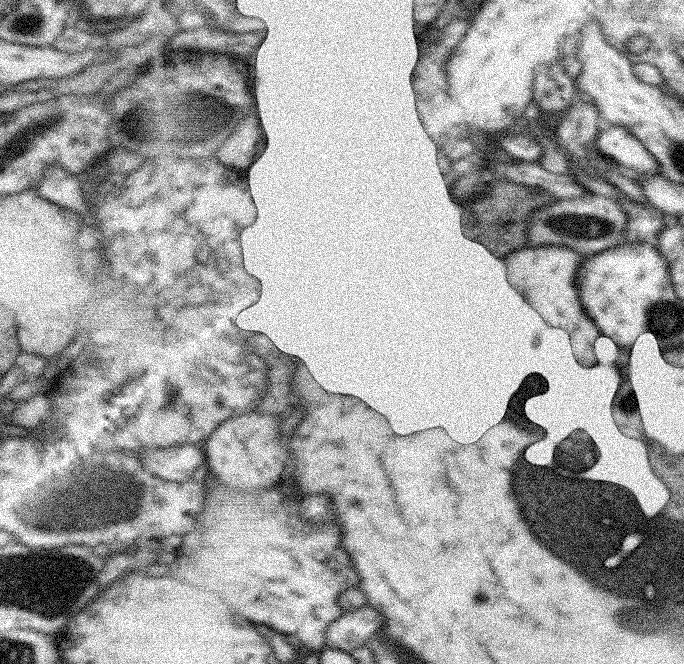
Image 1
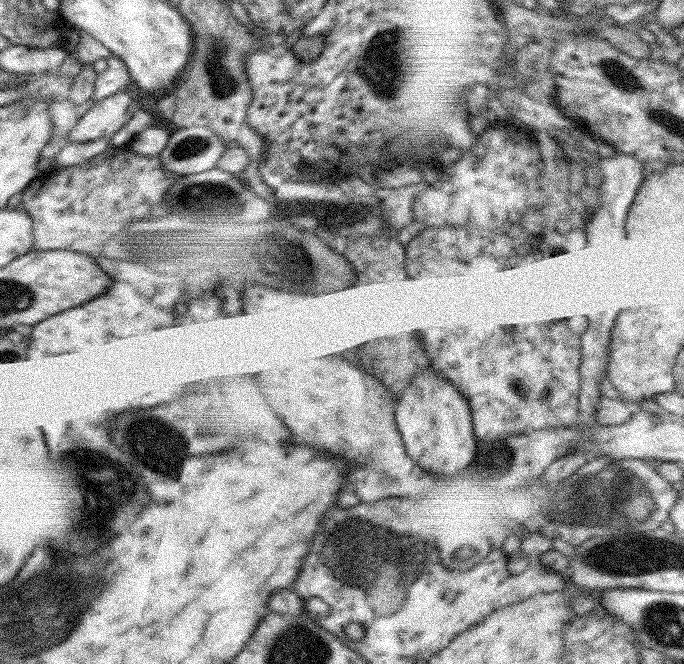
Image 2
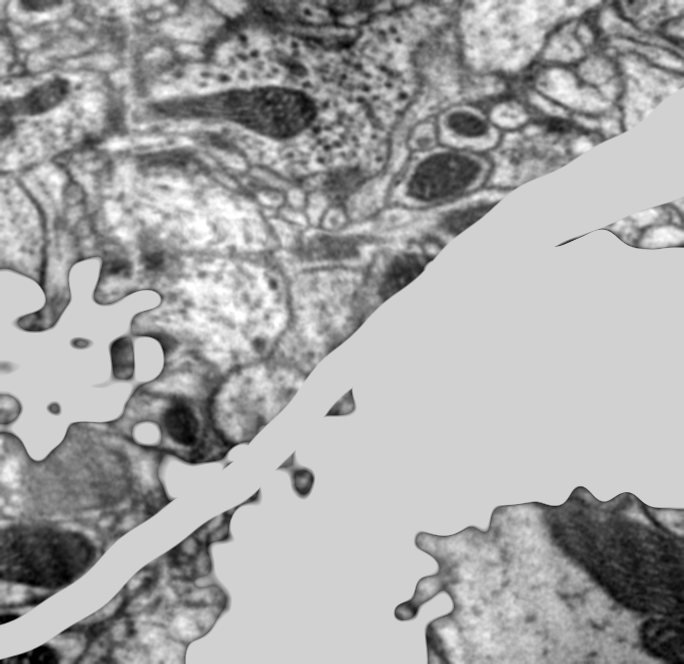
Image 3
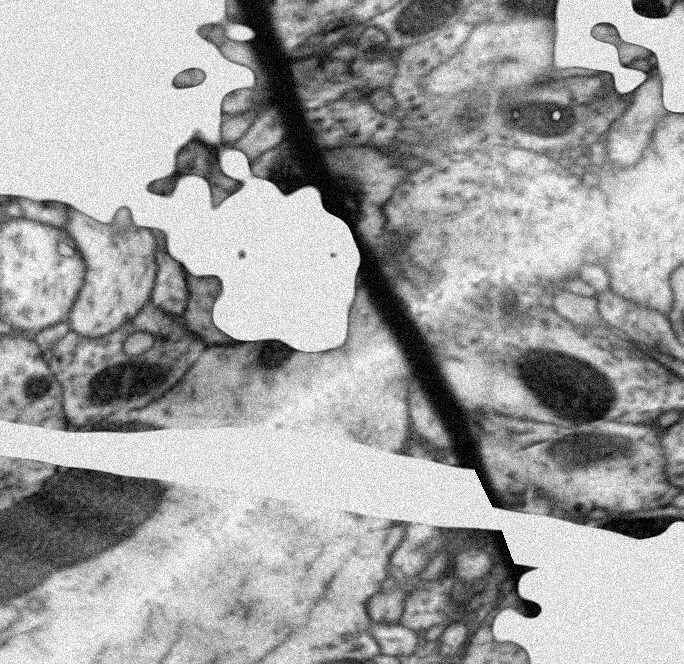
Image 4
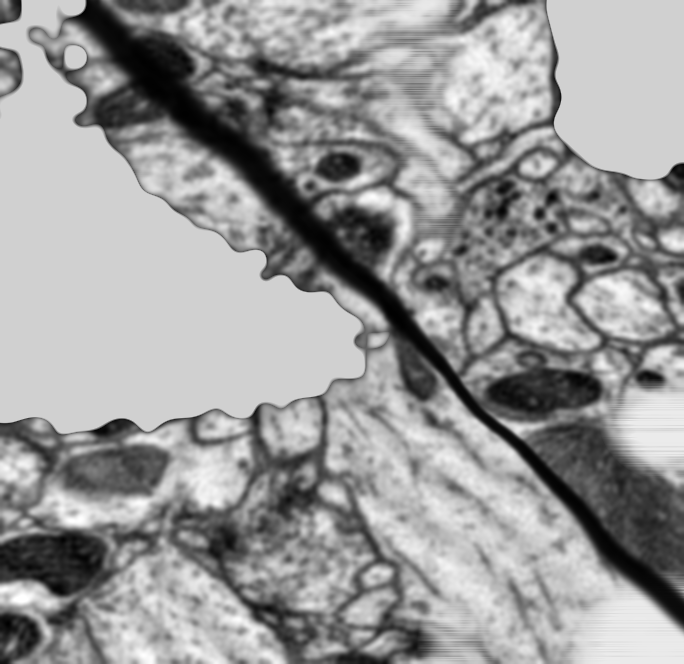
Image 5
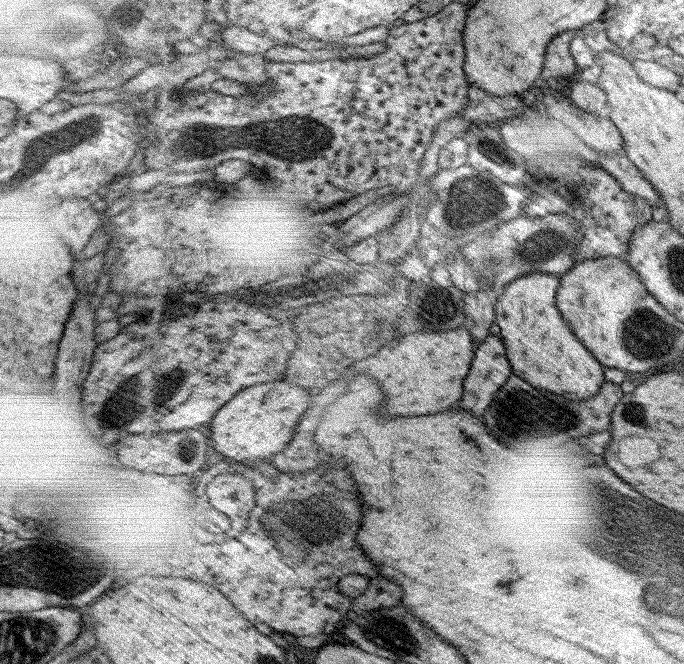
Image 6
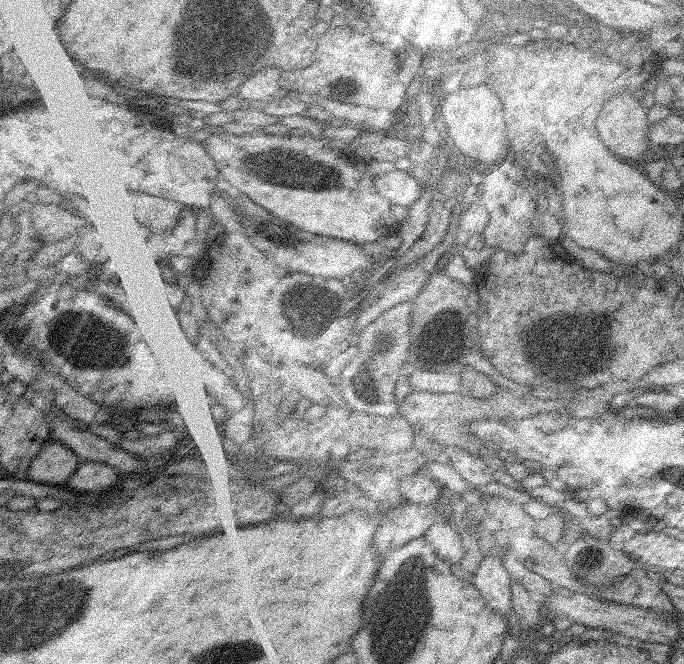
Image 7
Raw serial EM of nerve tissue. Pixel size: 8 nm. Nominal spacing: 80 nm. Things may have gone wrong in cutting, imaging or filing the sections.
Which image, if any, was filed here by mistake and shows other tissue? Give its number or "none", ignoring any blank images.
7

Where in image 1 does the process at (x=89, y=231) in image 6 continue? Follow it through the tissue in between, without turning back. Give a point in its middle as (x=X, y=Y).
(x=60, y=189)

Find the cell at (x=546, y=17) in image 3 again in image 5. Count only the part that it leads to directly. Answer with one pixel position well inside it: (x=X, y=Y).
(x=501, y=75)

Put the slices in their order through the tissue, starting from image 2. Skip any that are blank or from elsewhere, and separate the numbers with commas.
2, 3, 6, 1, 5, 4

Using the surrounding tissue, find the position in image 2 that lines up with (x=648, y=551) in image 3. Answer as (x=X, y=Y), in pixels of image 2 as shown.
(x=35, y=593)

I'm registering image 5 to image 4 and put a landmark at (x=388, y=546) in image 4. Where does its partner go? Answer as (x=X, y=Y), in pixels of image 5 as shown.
(x=363, y=516)

